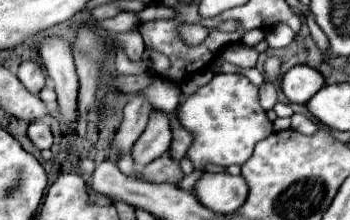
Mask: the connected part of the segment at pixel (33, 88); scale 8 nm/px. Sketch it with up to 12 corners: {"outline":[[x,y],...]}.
{"outline":[[23,61],[17,77],[31,91],[45,85],[45,69],[37,61]]}

